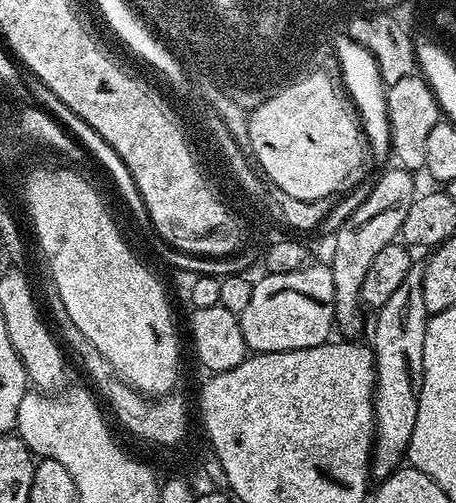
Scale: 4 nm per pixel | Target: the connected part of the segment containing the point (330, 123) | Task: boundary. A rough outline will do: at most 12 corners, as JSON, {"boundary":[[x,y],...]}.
{"boundary":[[310,75],[247,116],[271,186],[335,196],[366,159],[352,100]]}

